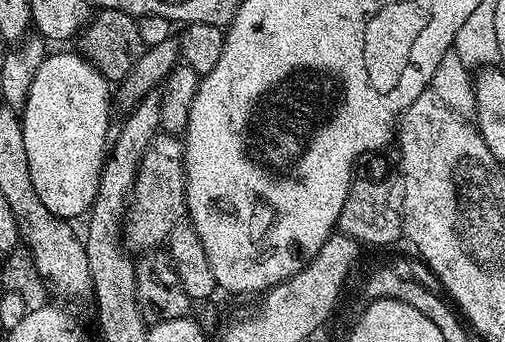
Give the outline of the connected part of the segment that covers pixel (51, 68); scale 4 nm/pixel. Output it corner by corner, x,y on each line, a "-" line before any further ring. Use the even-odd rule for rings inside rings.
53,51
42,62
38,69
38,74
34,78
34,86
30,86
30,94
26,106
22,110
22,119
24,122
24,137
26,138
26,158
30,158
30,174
34,178
34,190
42,198
42,202
47,206
55,216
73,218
72,216
83,217
91,209
94,198
98,194
100,185
100,175
104,169
105,159
110,151
110,132
108,136
108,123
112,120
112,100
114,104
114,92
110,89
110,81
100,73
94,65
85,60
79,51
56,52

